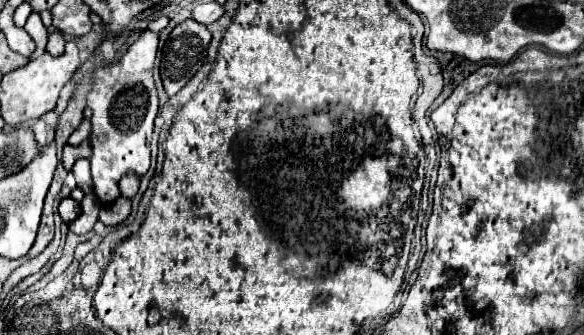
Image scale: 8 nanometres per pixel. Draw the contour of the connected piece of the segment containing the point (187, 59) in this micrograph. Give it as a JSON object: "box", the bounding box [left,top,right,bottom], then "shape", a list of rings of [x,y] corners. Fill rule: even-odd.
{"box":[161,18,211,96],"shape":[[[193,18],[171,30],[161,54],[161,78],[169,96],[177,94],[203,66],[211,38],[207,26]]]}

